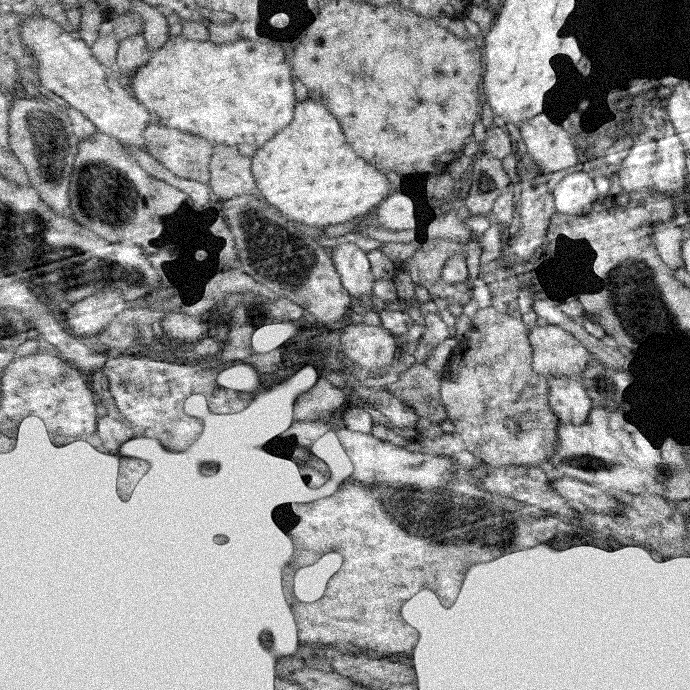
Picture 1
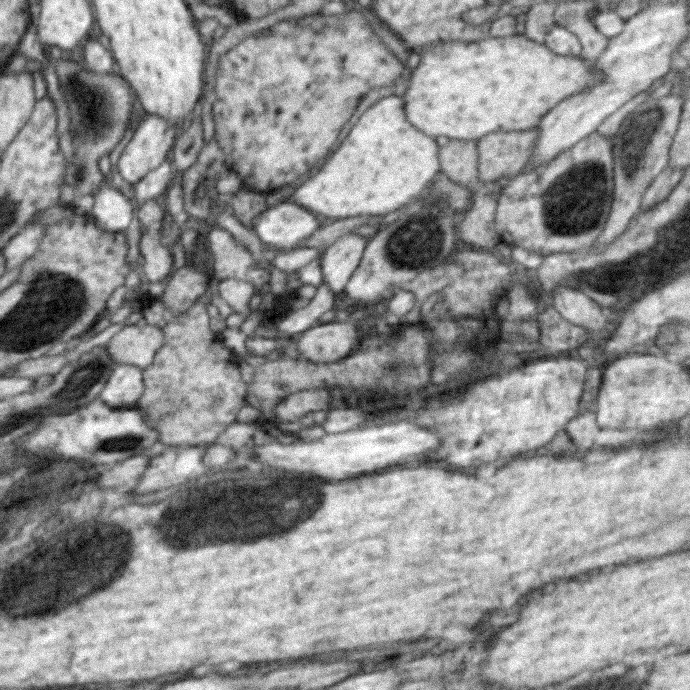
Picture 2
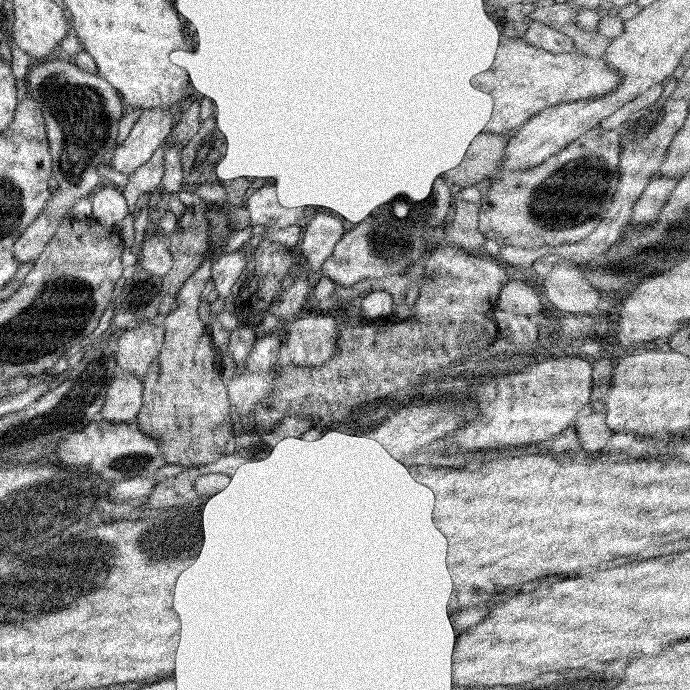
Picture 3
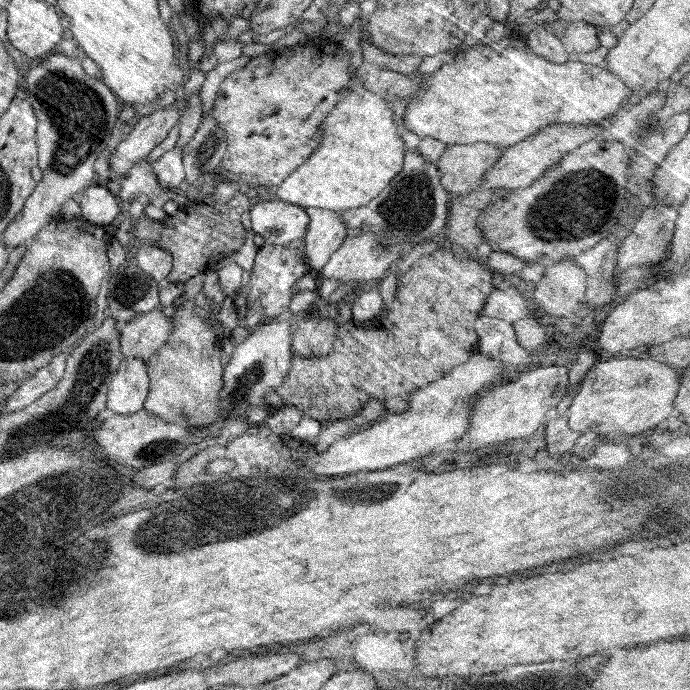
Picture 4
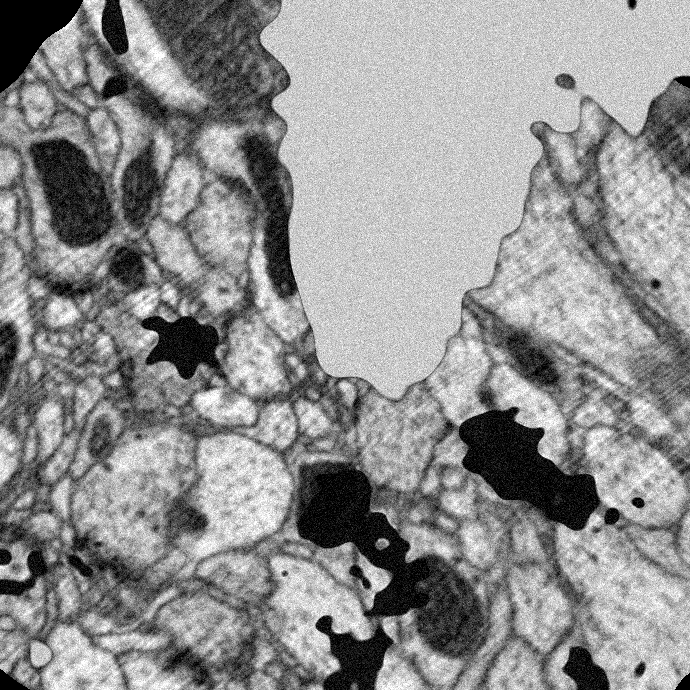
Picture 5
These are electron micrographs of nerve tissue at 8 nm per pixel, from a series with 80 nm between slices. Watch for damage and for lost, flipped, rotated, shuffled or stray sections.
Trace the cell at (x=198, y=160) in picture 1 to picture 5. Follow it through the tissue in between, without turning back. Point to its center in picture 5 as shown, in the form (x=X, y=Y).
(x=333, y=554)

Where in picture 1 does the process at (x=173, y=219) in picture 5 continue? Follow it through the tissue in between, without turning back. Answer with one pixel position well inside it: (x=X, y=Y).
(x=569, y=400)

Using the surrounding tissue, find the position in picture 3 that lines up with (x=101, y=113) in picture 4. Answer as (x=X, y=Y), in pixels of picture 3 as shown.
(x=104, y=112)

